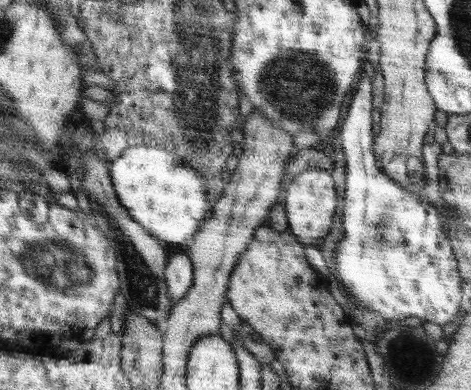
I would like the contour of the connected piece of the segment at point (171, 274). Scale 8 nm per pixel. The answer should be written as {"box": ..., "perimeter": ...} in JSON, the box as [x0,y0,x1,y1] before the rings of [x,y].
{"box":[166,245,193,308],"perimeter":[[[184,245],[183,251],[172,256],[166,270],[170,296],[174,300],[173,308],[188,295],[193,275],[193,265],[189,258],[186,245]]]}

